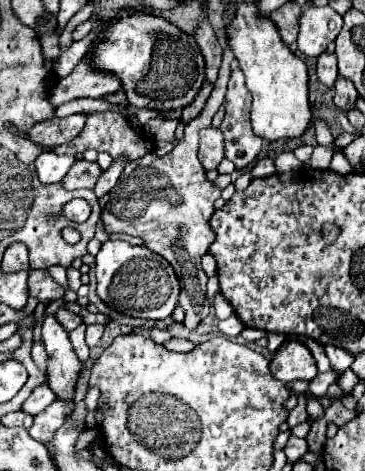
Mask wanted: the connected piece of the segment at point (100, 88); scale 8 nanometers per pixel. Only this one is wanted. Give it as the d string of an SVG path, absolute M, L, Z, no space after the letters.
M88 52L72 70L70 76L64 76L58 80L54 92L52 92L52 104L60 106L62 102L68 102L72 98L90 96L90 98L102 98L122 88L118 76L108 76L106 72L96 72L92 68L92 60L88 60L92 52Z

